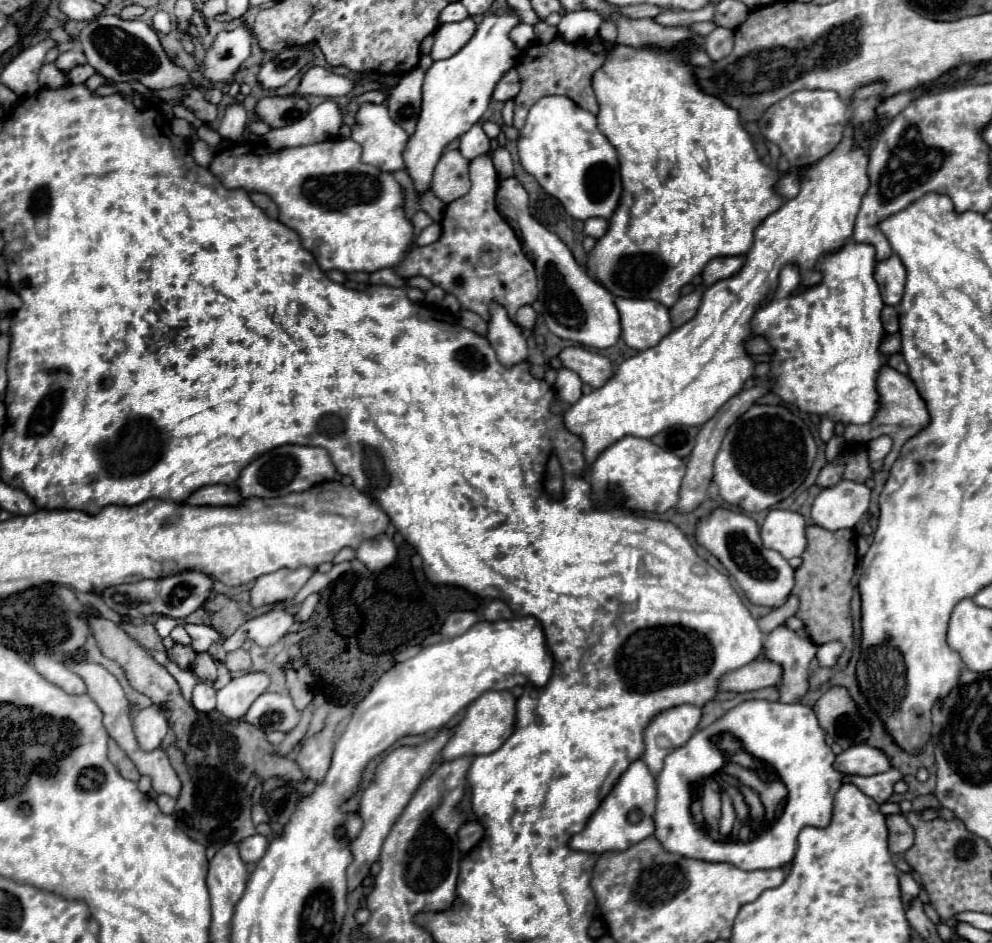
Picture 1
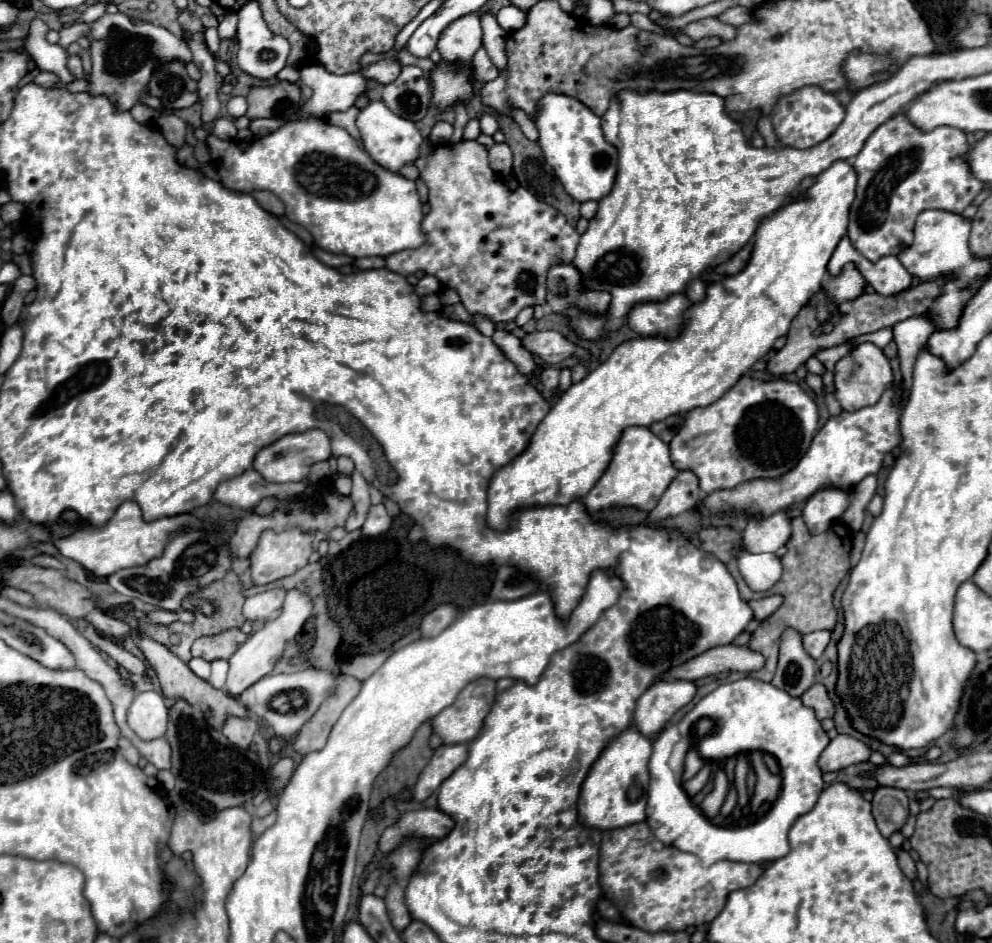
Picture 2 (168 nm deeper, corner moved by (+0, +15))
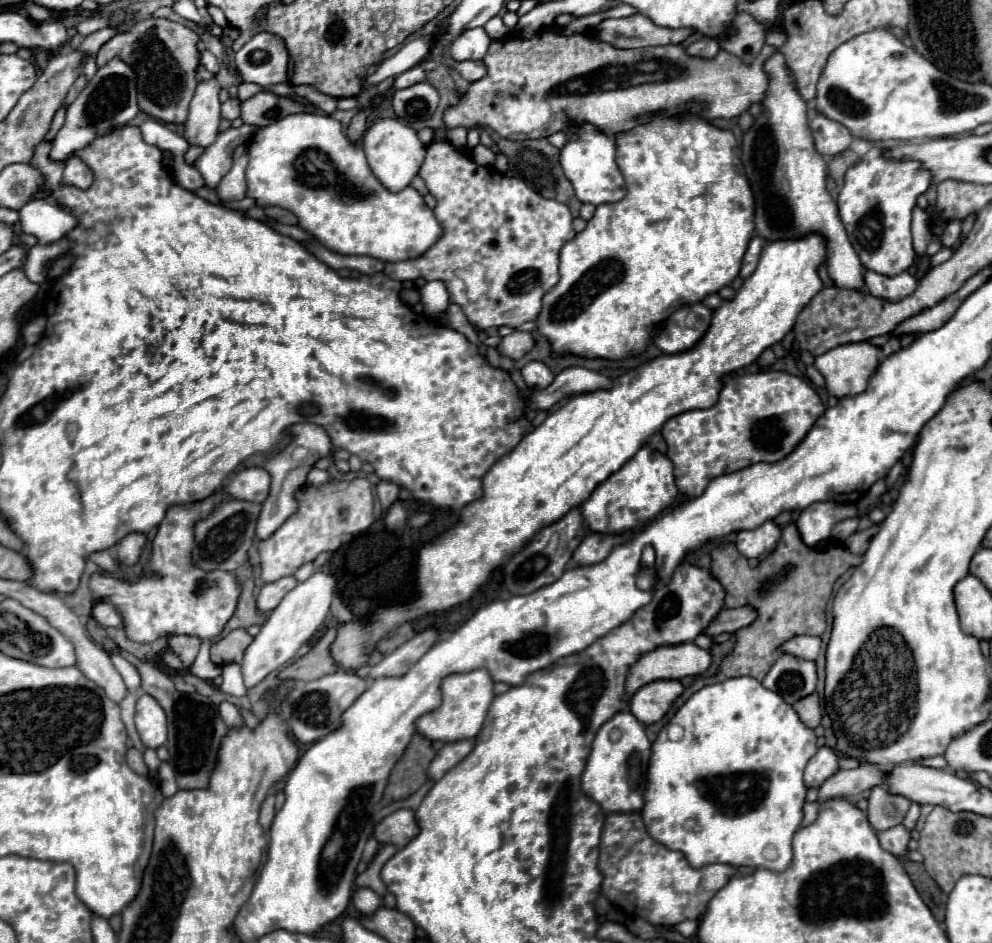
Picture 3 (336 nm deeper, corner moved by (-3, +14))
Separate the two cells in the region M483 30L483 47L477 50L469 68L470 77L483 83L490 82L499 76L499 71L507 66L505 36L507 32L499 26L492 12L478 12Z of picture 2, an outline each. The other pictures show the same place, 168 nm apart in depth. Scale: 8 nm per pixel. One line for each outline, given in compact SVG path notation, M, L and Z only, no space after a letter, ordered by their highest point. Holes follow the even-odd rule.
M478 12L480 25L483 30L483 47L490 56L499 71L507 66L507 56L505 52L505 36L507 32L499 26L496 16L492 12Z
M480 47L474 54L469 68L471 71L470 77L483 83L490 82L490 80L494 80L499 76L499 68L496 68L492 60L490 60L490 56L488 56L484 47Z

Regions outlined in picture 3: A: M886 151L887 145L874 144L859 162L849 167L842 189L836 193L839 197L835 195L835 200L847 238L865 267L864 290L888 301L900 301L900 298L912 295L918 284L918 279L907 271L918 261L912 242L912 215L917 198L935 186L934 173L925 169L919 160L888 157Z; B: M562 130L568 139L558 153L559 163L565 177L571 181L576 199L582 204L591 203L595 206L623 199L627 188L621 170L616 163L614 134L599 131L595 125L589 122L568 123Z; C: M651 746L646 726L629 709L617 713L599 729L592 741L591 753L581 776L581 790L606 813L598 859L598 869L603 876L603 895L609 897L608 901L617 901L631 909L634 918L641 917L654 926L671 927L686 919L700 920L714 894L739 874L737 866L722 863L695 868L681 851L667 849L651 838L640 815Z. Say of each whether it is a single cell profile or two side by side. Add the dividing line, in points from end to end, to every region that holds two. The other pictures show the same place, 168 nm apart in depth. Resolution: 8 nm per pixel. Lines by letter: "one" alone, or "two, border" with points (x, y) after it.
A: two, border (865, 270), (875, 270), (888, 275), (903, 270), (906, 271)
B: one
C: two, border (639, 813), (611, 812), (606, 814)

